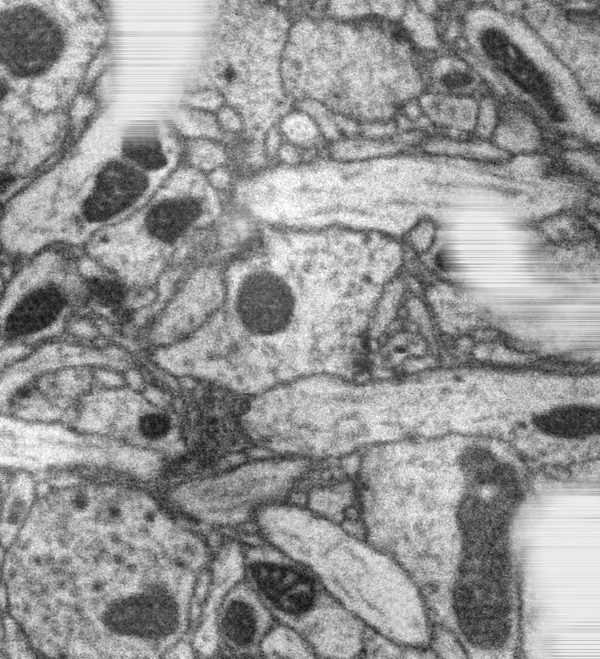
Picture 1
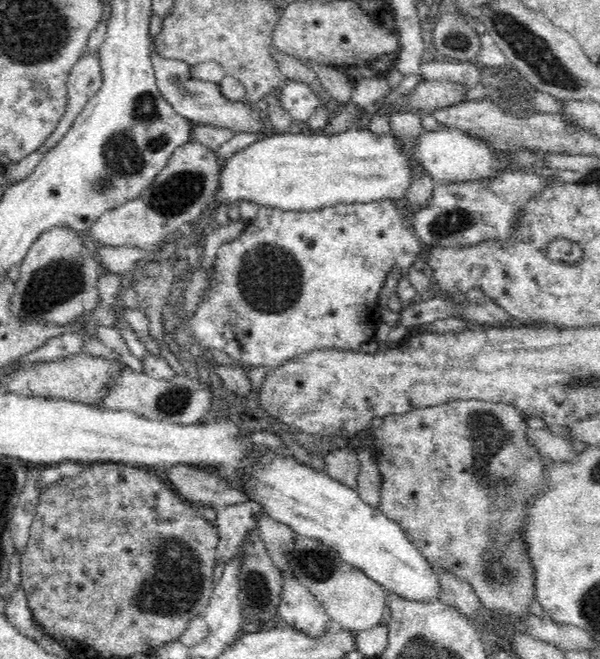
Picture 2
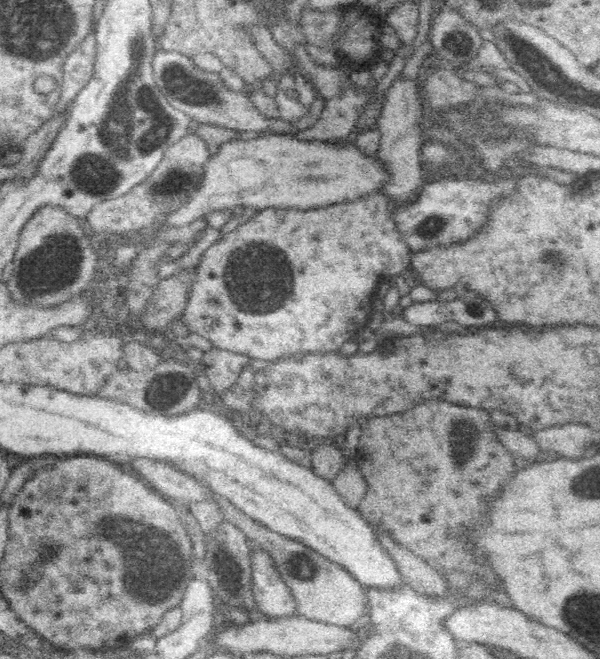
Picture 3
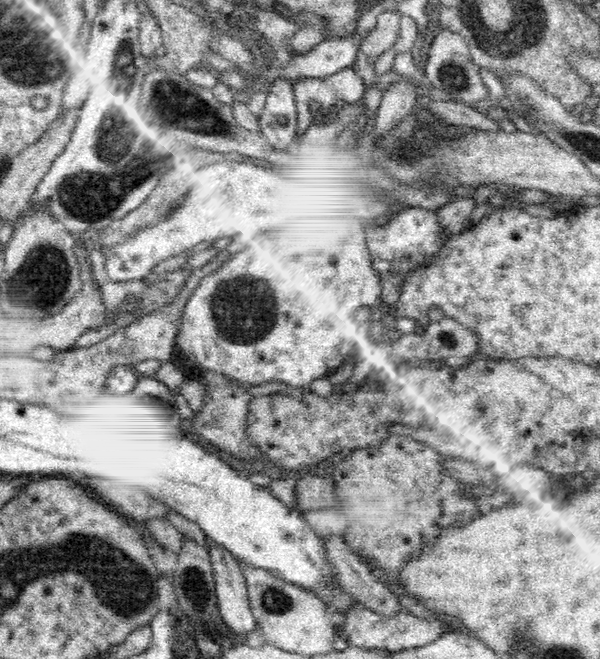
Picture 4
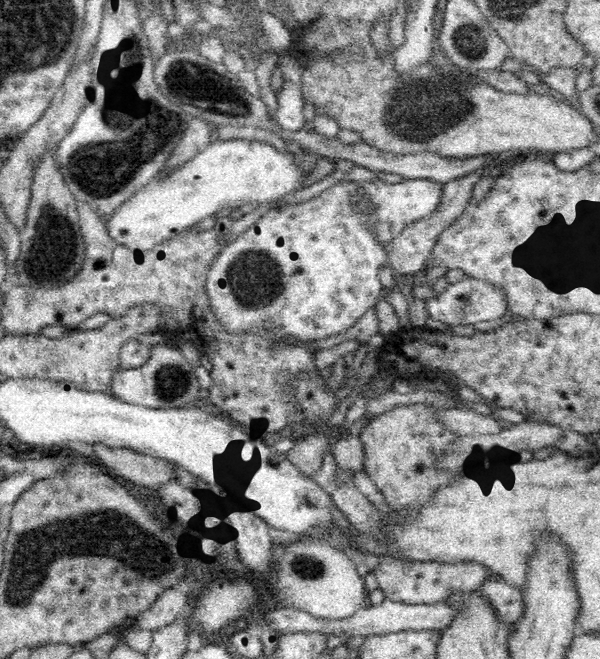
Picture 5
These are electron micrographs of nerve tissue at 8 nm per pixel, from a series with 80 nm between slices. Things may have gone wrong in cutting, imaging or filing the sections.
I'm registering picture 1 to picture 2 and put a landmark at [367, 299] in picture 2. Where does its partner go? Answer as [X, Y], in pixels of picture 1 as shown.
[360, 328]

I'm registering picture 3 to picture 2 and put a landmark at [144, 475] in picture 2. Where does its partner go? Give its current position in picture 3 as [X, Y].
[127, 469]

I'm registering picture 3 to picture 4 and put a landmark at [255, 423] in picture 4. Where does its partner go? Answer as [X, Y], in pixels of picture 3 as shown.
[274, 391]

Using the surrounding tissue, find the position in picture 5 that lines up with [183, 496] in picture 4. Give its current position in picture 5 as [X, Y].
[206, 467]

